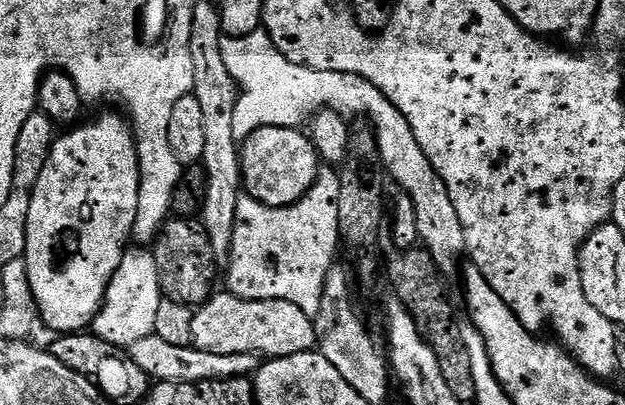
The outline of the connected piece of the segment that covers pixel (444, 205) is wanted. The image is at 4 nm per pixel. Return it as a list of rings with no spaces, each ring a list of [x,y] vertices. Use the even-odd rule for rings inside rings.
[[[263,30],[248,36],[224,39],[223,57],[229,66],[229,74],[233,74],[236,84],[243,91],[237,108],[233,110],[236,140],[242,142],[262,128],[299,128],[325,108],[348,118],[366,118],[373,129],[384,169],[390,179],[392,176],[399,183],[398,191],[413,200],[417,234],[422,247],[430,252],[440,272],[450,274],[454,270],[459,255],[462,257],[467,251],[467,243],[461,218],[457,218],[457,210],[453,210],[453,198],[449,198],[449,190],[445,190],[441,174],[433,170],[433,162],[425,158],[425,150],[421,150],[413,135],[413,126],[409,126],[405,114],[401,114],[401,110],[385,98],[380,88],[355,72],[326,72],[294,64],[281,54],[281,50],[277,50]]]

